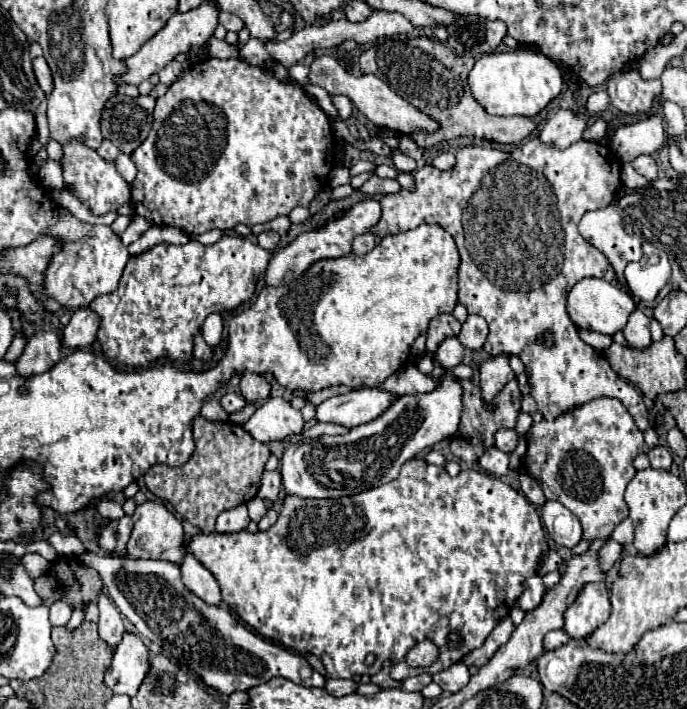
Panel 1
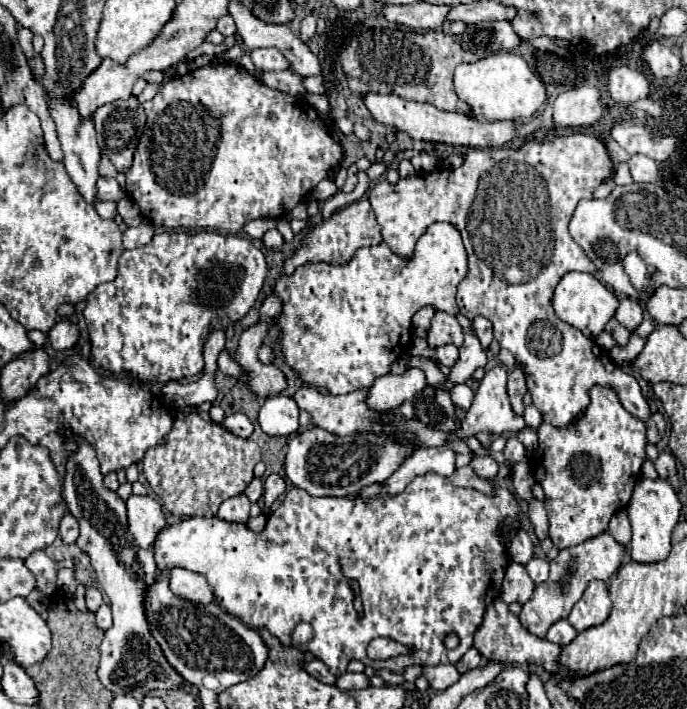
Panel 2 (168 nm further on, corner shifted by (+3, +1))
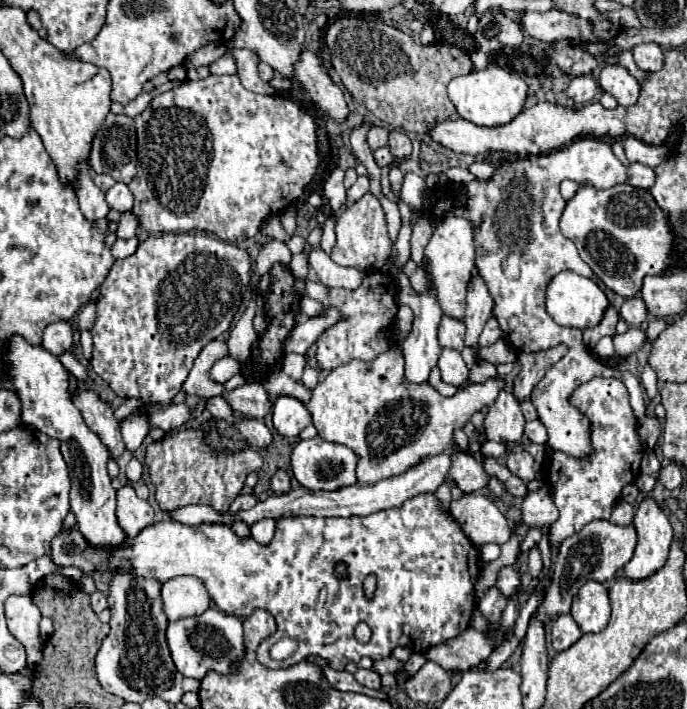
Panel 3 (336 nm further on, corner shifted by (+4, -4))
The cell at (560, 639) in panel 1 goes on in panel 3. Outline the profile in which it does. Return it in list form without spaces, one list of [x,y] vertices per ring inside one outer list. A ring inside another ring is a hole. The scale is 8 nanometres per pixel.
[[[561,614],[551,628],[551,644],[557,652],[567,650],[569,646],[573,646],[579,638],[581,638],[581,628],[579,624],[571,618],[571,614]]]

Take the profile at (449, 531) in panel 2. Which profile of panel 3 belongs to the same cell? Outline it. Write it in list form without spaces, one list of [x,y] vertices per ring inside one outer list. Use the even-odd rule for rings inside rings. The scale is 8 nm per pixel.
[[[419,494],[417,498],[407,500],[401,508],[381,510],[369,516],[285,516],[277,520],[277,530],[269,546],[261,546],[253,538],[239,538],[229,526],[185,526],[173,520],[151,524],[135,538],[127,536],[121,546],[113,548],[91,546],[77,528],[63,528],[53,538],[49,556],[53,564],[61,568],[75,566],[83,574],[133,574],[155,578],[161,584],[179,574],[197,576],[203,580],[215,606],[227,614],[247,618],[257,608],[271,612],[277,620],[277,630],[257,648],[257,660],[267,668],[289,668],[307,656],[321,656],[329,660],[331,668],[343,670],[349,662],[359,662],[363,656],[369,656],[371,660],[387,658],[399,644],[409,646],[413,652],[425,652],[427,648],[457,636],[469,626],[471,612],[475,608],[473,584],[481,574],[481,556],[477,548],[463,534],[461,526],[451,518],[451,514],[439,508],[439,502],[433,494]],[[339,562],[347,566],[345,580],[335,576],[335,566]],[[371,572],[377,574],[377,590],[373,598],[367,598],[363,594],[363,580]],[[359,622],[365,622],[373,632],[367,644],[357,642],[353,636],[353,630]],[[285,636],[297,640],[297,650],[291,658],[277,662],[269,656],[269,648]]]

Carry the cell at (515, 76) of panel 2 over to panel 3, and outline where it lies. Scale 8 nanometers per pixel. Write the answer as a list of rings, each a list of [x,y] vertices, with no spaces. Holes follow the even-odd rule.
[[[491,64],[481,72],[469,72],[465,76],[453,78],[449,82],[449,98],[461,118],[477,126],[503,126],[523,110],[527,98],[527,84],[519,78],[517,72]]]

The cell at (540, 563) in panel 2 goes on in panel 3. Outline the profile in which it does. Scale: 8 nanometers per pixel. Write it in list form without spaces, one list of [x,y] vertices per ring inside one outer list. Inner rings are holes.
[[[481,544],[481,546],[477,546],[477,550],[479,550],[481,558],[487,560],[487,562],[493,562],[499,556],[499,546],[497,544]]]

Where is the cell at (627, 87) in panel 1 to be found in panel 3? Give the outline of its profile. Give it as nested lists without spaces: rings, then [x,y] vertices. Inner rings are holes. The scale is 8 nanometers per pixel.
[[[609,64],[599,74],[599,84],[605,92],[613,94],[621,106],[633,106],[639,98],[637,80],[619,64]]]

